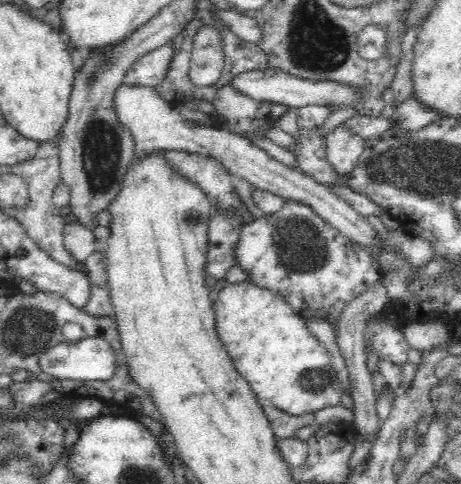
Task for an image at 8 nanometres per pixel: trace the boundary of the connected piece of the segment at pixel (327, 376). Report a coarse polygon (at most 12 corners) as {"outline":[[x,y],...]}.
{"outline":[[280,293],[213,302],[233,366],[292,416],[341,404],[327,348]]}

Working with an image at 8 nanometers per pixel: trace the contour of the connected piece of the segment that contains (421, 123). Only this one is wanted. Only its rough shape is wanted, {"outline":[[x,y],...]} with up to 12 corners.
{"outline":[[412,92],[394,110],[392,124],[412,132],[434,122],[438,111]]}

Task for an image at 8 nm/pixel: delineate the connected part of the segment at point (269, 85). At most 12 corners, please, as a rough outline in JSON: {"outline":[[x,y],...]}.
{"outline":[[278,68],[228,82],[254,100],[300,108],[364,98],[336,81],[309,81]]}

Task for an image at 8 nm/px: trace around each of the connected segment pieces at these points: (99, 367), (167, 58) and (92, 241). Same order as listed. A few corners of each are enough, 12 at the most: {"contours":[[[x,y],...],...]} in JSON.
{"contours":[[[102,337],[60,342],[39,356],[44,376],[107,381],[114,348]],[[171,42],[138,58],[125,86],[156,87],[174,56]],[[64,226],[63,245],[79,263],[100,248],[92,229]]]}

